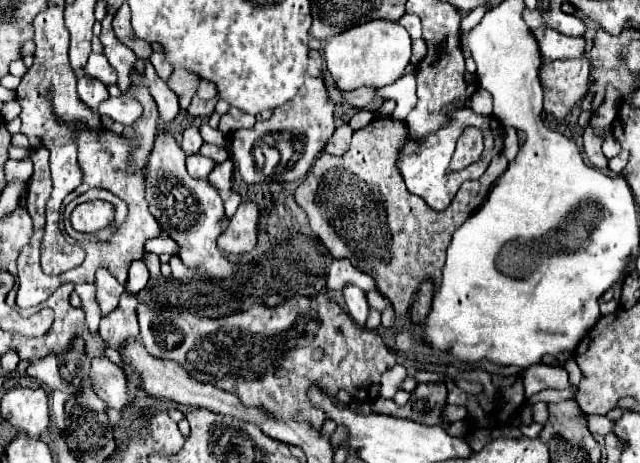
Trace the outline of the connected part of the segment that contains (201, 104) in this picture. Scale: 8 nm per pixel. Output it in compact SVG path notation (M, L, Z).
M194 96L194 98L192 98L192 104L188 106L188 114L190 114L190 116L200 116L200 118L210 116L210 114L214 112L216 102L218 102L216 98L212 98L212 100L202 100L202 98Z

